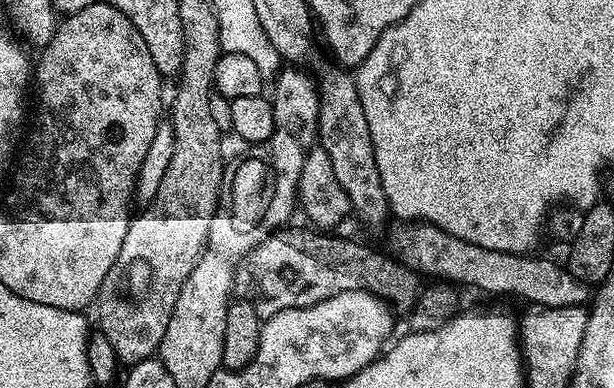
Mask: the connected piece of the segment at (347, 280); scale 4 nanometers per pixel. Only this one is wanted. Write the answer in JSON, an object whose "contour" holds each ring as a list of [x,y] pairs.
{"contour":[[[291,227],[273,231],[266,241],[244,256],[236,268],[232,282],[235,298],[245,299],[254,305],[261,317],[282,313],[282,309],[312,307],[318,301],[343,291],[366,291],[396,309],[411,308],[416,302],[417,272],[405,267],[399,258],[383,255],[364,243],[336,235],[340,233],[321,233],[316,229],[303,231],[300,227]]]}

